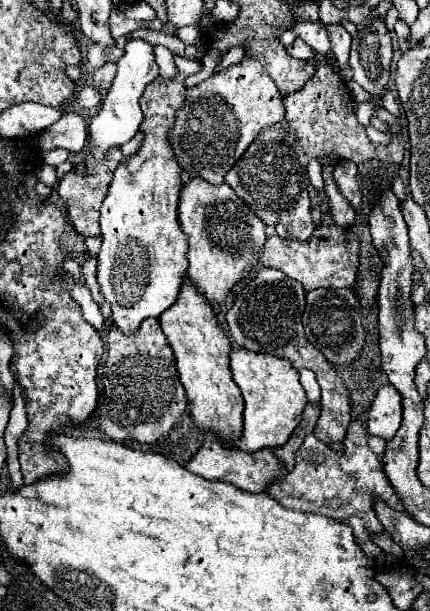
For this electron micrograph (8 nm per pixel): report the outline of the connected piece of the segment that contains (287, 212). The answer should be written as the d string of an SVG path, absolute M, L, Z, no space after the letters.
M327 60L315 62L315 76L305 84L303 90L283 98L285 118L279 124L267 126L237 160L237 164L225 176L225 182L255 210L265 224L283 224L287 232L305 242L311 238L315 224L311 220L309 202L309 178L307 162L311 158L329 158L331 154L361 164L377 158L387 164L401 164L405 152L405 140L401 136L401 120L382 107L376 108L378 119L390 126L393 137L387 146L379 146L367 138L365 128L355 118L355 102L349 94L347 84L329 66Z

